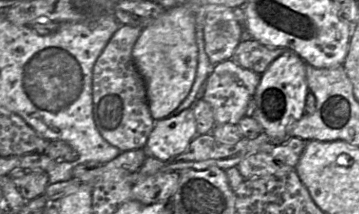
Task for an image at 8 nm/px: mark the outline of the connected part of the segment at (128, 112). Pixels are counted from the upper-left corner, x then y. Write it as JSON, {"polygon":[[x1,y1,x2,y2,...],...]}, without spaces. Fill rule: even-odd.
{"polygon":[[121,25,108,42,93,68,93,116,95,125,101,136,121,152,144,148,154,126,154,118,148,105,146,85,132,58,133,48,142,31,143,29,140,27]]}

